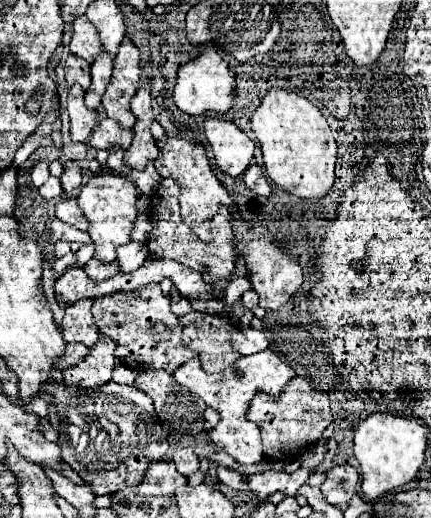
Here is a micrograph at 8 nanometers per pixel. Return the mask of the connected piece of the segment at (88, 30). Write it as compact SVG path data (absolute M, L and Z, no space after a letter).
M79 16L73 22L73 38L71 38L69 50L71 54L87 62L95 62L95 58L103 52L103 44L99 42L99 32L85 16Z

